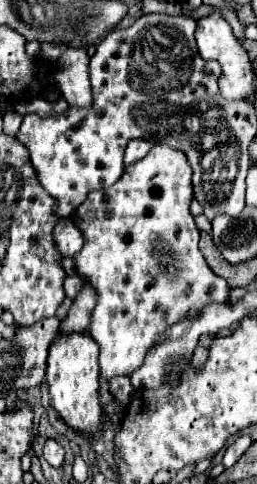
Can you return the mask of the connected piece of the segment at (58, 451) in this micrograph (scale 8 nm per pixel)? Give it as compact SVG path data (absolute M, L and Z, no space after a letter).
M48 439L46 445L44 445L44 459L52 465L52 467L60 467L64 463L64 447L54 441L54 439Z

